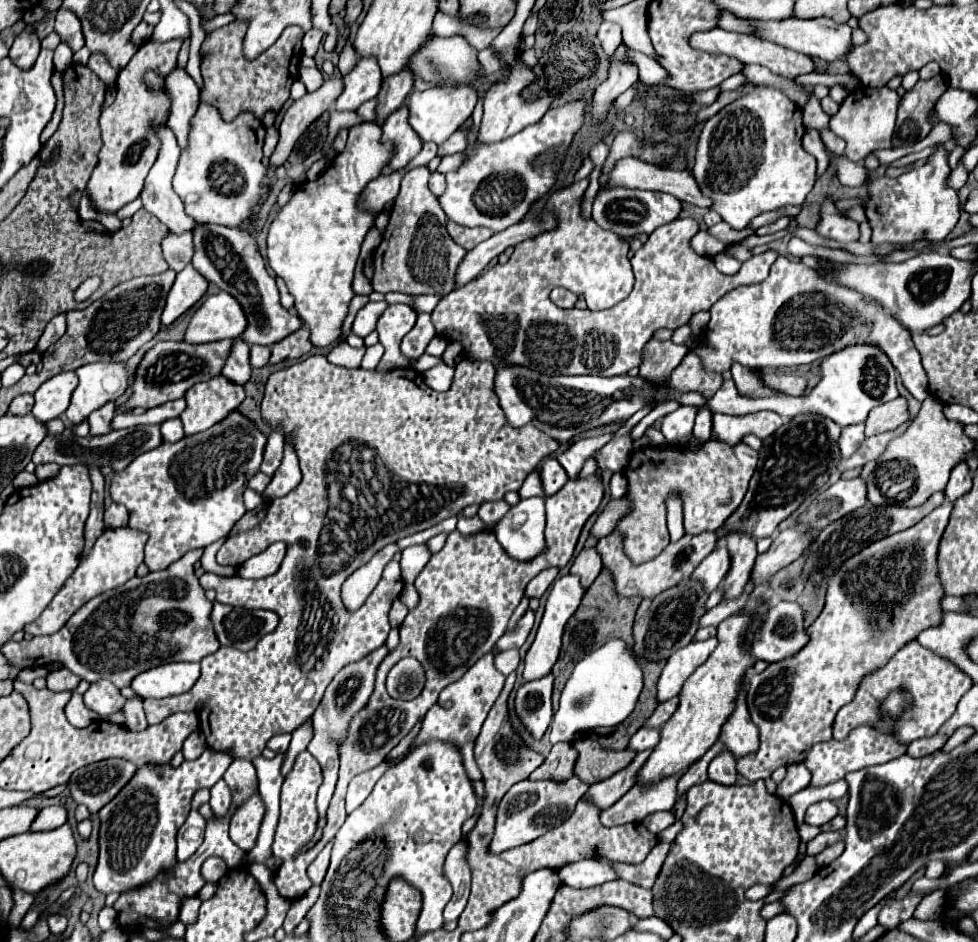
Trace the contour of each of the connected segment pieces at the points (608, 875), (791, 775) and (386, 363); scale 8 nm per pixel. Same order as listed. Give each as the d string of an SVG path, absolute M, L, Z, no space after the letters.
M578 861L570 867L564 867L562 871L558 871L558 877L562 879L564 885L574 889L588 889L618 879L612 867L594 861Z
M794 763L794 765L788 767L788 773L786 773L784 781L778 785L778 791L776 793L782 799L788 799L790 795L806 789L810 785L810 779L812 779L812 775L806 769L806 765L804 763Z
M388 305L384 315L378 319L378 335L386 353L378 365L378 371L406 369L410 367L410 359L402 355L400 341L414 327L416 311L408 305Z

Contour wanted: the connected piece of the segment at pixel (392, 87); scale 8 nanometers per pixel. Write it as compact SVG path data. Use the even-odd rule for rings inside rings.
M404 67L400 73L394 73L390 77L384 79L382 83L382 91L378 93L378 123L384 121L386 115L390 115L392 111L396 111L396 107L400 107L406 99L406 95L412 91L412 81L414 81L414 73Z

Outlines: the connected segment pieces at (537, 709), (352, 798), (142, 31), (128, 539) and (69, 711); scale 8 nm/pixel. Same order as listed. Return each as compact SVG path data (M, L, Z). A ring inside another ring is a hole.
M548 673L540 679L526 681L516 691L518 717L536 739L544 735L552 721L552 681L554 675Z
M382 763L366 773L360 773L356 775L350 785L348 785L348 793L346 793L346 811L352 813L356 807L362 805L362 801L372 793L376 781L380 779L380 775L390 767L390 763Z
M142 21L142 23L140 23L136 29L134 29L134 33L132 33L132 41L134 41L136 45L142 45L144 41L148 41L148 39L150 39L152 31L154 31L154 27Z
M132 527L104 529L104 533L92 545L90 553L80 559L80 565L76 567L76 571L66 579L66 583L60 587L60 591L54 595L54 599L42 611L42 615L24 627L24 633L26 635L50 635L50 633L58 631L92 597L96 597L104 591L110 591L114 587L120 587L122 583L132 579L136 575L138 565L144 561L146 541L148 541L148 535L144 531L138 531Z
M74 693L70 703L66 705L66 717L74 727L88 727L92 721L98 719L98 715L84 705L82 695L78 695L78 693Z

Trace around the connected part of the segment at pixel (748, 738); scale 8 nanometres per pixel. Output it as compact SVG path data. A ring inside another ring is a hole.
M744 689L738 695L736 701L736 709L730 715L728 723L722 727L720 739L726 743L728 751L736 757L742 759L750 753L758 751L758 727L754 727L754 723L750 723L750 715L746 711L746 701L744 701Z

